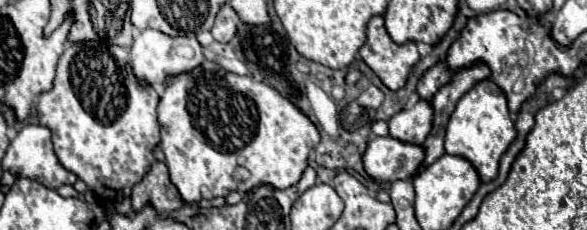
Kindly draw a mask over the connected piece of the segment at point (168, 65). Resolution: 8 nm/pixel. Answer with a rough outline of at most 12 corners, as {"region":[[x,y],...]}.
{"region":[[142,30],[132,70],[148,84],[196,68],[198,40]]}

